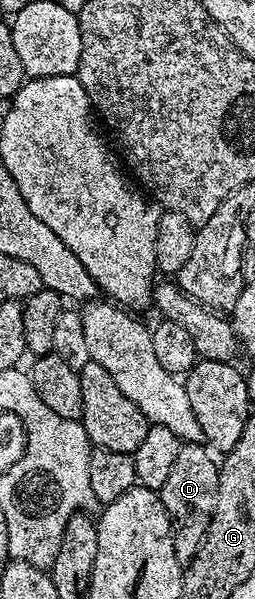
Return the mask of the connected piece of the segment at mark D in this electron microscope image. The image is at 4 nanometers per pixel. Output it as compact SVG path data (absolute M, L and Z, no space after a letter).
M181 444L179 455L175 455L175 463L159 491L173 532L175 559L183 567L188 565L189 560L199 551L207 535L211 515L215 511L215 495L219 491L219 465L216 460L213 462L212 456L214 457L214 454L204 444Z

